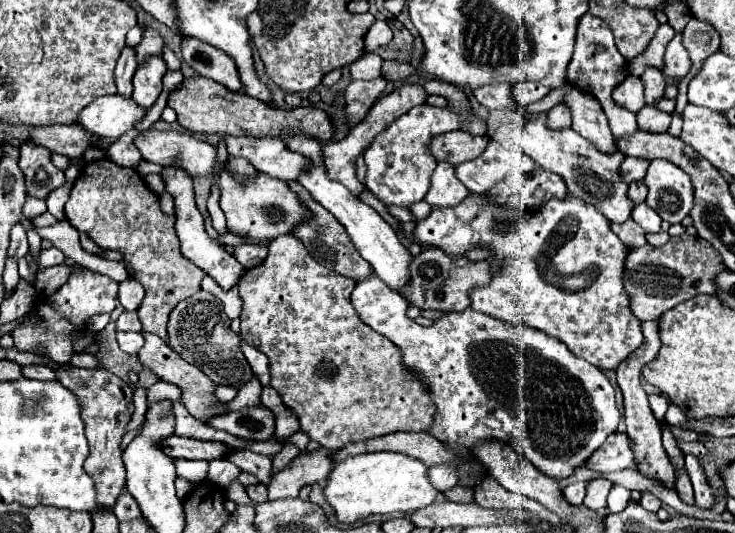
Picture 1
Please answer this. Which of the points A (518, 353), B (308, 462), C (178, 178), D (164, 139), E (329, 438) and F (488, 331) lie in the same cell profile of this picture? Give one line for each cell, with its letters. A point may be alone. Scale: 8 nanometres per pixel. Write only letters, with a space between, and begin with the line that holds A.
A F
B
C
D
E

